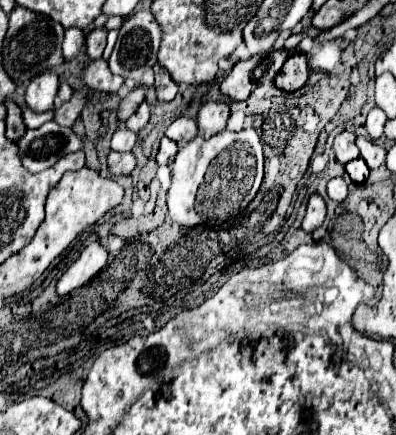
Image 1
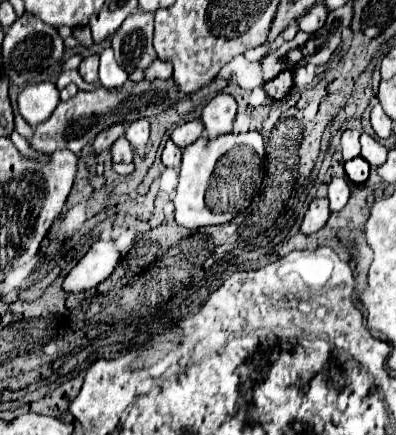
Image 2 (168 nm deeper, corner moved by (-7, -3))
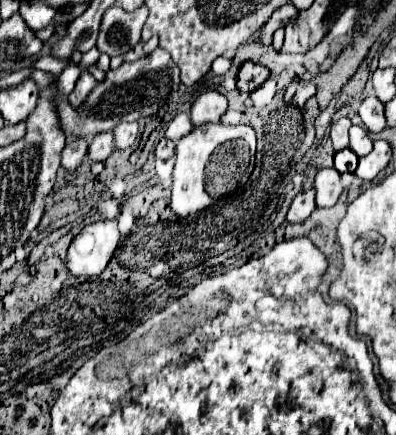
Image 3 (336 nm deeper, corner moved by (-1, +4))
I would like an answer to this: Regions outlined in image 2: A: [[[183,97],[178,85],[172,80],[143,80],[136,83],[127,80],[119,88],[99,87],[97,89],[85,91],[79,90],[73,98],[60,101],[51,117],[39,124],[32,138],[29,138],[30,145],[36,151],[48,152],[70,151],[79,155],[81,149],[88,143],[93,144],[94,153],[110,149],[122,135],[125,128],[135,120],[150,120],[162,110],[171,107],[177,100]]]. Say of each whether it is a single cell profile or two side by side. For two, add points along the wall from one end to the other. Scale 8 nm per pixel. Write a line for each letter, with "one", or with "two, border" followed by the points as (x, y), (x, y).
A: two, border (128, 124), (126, 122), (117, 122), (107, 128), (105, 127), (92, 142)

